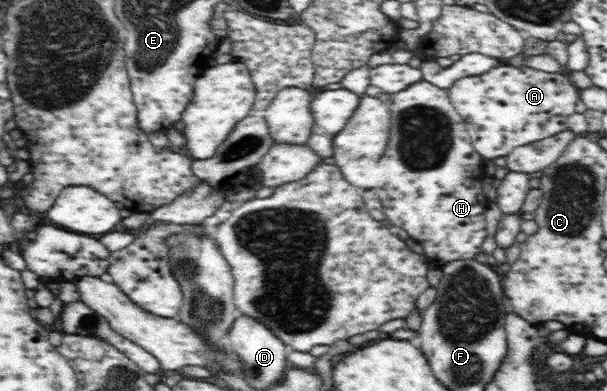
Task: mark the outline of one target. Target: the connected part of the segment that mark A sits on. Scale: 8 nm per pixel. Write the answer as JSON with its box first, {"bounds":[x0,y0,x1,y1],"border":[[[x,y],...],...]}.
{"bounds":[447,64,581,159],"border":[[[507,64],[480,76],[463,76],[447,91],[466,123],[473,147],[486,159],[506,156],[514,148],[569,130],[568,118],[575,113],[576,102],[581,99],[570,75]]]}

